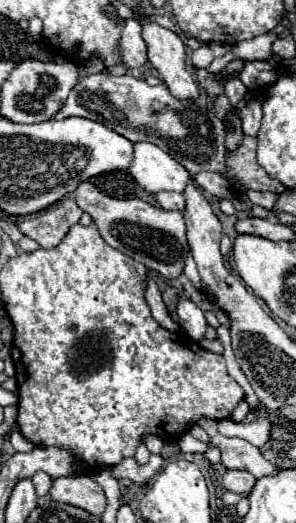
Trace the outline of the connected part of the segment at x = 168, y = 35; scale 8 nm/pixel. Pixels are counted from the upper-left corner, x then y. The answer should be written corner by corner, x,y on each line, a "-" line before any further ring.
140,20
142,38
148,46
148,60
164,78
176,98
196,98
198,86
186,72
186,48
178,32
160,24

